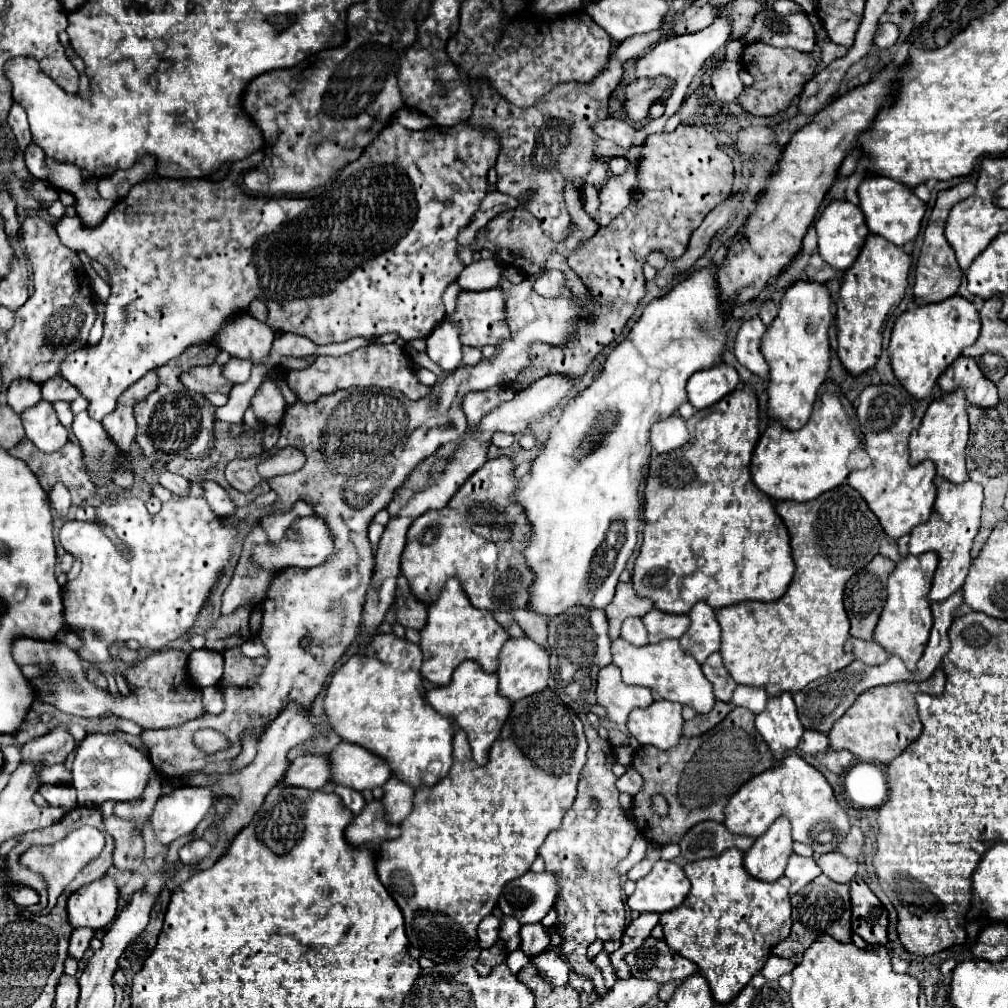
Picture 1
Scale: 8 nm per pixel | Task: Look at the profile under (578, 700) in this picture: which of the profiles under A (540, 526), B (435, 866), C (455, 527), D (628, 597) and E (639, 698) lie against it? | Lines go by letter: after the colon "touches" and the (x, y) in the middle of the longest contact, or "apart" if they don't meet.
A: touches (578, 605)
B: touches (563, 700)
C: apart
D: touches (608, 624)
E: touches (596, 681)

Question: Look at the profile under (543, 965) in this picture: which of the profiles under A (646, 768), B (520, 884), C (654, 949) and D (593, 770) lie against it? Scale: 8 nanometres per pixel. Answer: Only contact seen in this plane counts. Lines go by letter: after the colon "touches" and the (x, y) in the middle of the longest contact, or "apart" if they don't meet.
A: apart
B: apart
C: apart
D: touches (567, 962)

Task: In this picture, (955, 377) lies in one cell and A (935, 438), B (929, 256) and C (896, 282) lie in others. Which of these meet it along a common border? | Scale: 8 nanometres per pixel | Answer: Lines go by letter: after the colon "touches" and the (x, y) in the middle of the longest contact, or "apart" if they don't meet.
A: touches (961, 389)
B: apart
C: apart

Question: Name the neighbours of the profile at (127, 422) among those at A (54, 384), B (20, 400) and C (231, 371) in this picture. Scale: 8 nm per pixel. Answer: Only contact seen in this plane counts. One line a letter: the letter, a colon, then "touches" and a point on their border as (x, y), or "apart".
A: apart
B: apart
C: apart

